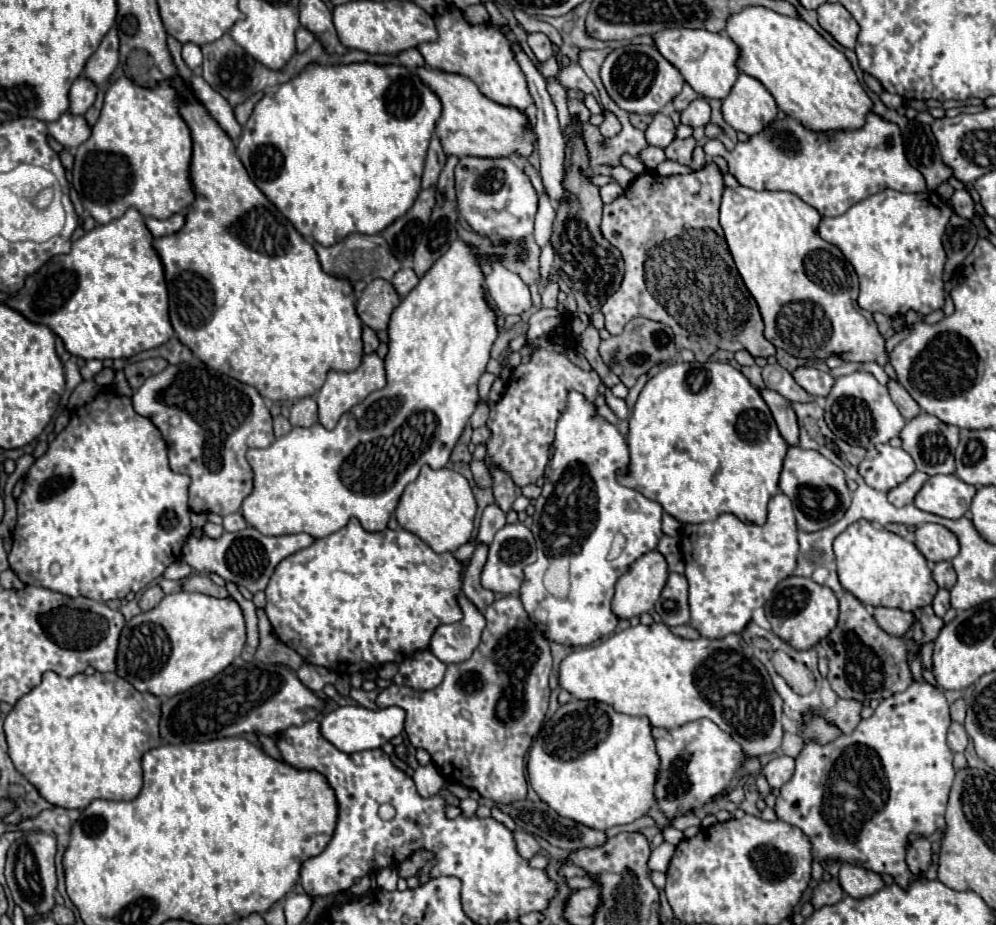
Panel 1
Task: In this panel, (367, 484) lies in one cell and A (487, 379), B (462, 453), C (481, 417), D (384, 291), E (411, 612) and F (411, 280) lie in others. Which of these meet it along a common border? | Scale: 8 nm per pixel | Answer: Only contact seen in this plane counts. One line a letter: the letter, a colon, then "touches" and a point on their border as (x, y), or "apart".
A: touches (477, 385)
B: touches (457, 440)
C: touches (473, 412)
D: touches (391, 314)
E: touches (347, 523)
F: touches (411, 289)

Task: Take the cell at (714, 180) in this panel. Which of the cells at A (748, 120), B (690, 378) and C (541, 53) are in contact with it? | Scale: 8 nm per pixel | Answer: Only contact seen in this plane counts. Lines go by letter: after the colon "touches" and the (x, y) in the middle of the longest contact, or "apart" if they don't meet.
A: apart
B: touches (702, 362)
C: apart

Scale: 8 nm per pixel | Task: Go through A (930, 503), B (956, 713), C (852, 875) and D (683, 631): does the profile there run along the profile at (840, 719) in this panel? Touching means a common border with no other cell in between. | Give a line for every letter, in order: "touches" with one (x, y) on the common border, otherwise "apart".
A: apart
B: apart
C: apart
D: apart

